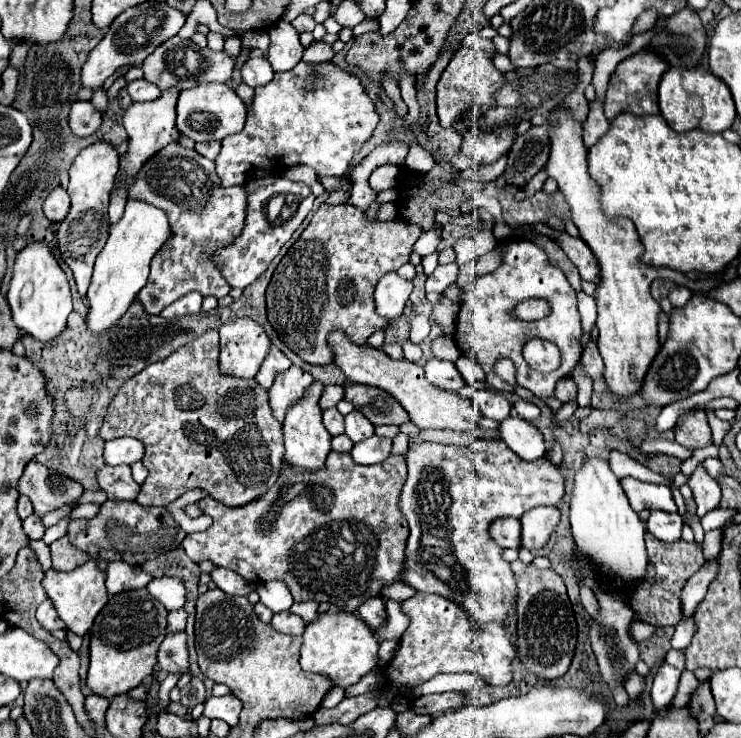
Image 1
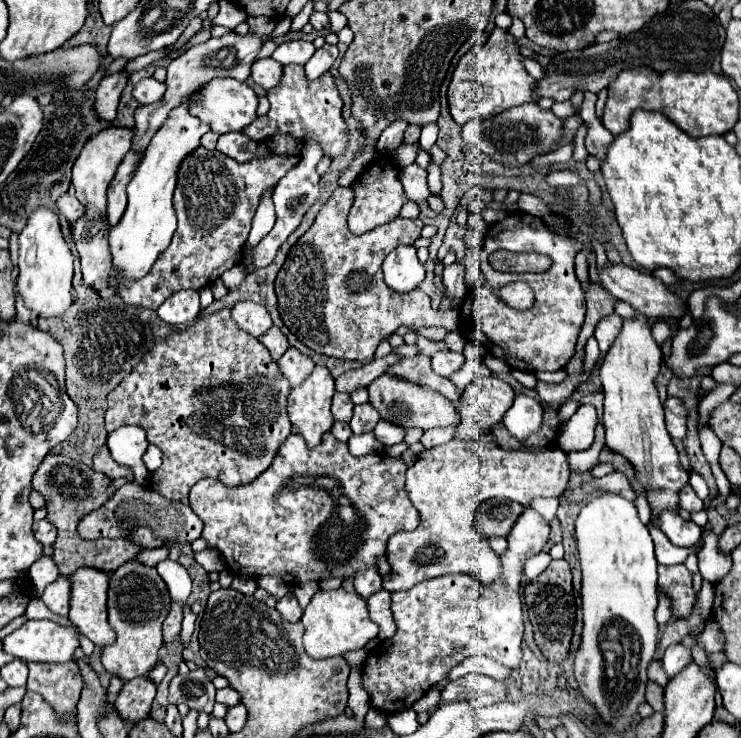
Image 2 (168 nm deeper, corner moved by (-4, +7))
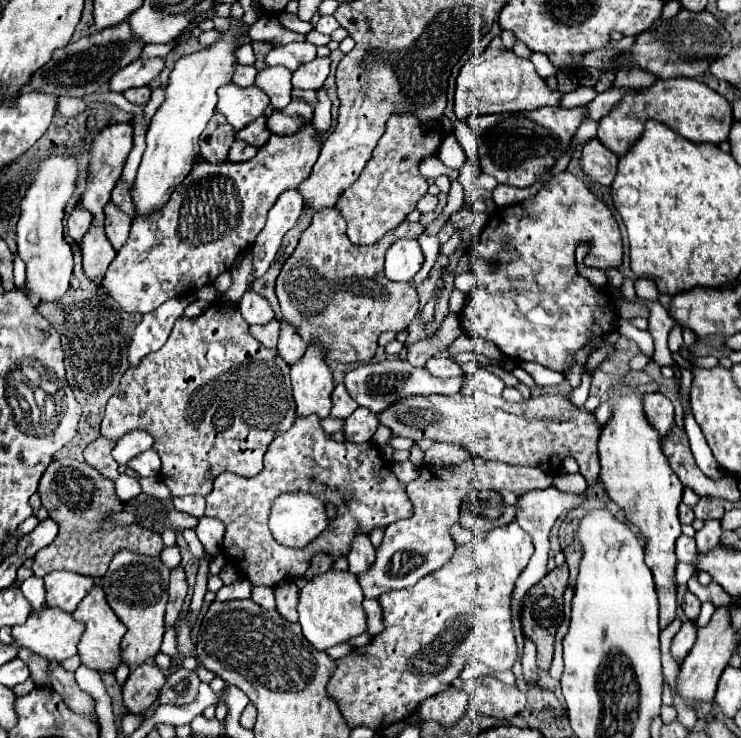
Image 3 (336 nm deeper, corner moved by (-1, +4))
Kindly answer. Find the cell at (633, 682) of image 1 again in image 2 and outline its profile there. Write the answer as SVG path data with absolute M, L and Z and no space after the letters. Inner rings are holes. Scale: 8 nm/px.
M648 682L646 684L646 702L656 710L656 712L662 712L664 710L664 700L662 700L662 688L656 684L656 682Z

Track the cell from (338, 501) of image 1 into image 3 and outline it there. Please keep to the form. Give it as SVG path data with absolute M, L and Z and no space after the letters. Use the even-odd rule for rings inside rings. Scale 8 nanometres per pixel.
M309 415L297 417L289 431L269 443L261 475L245 479L233 473L221 473L215 479L213 491L207 495L205 515L223 521L227 527L223 539L225 559L235 565L251 585L275 587L279 581L303 575L315 553L329 551L339 559L349 553L355 533L369 533L373 527L387 527L399 519L407 519L413 515L413 507L405 493L405 483L393 475L391 463L371 441L337 443L321 429L317 415ZM285 491L313 493L319 499L335 503L339 509L339 517L329 521L329 527L305 549L279 545L267 527L271 503Z

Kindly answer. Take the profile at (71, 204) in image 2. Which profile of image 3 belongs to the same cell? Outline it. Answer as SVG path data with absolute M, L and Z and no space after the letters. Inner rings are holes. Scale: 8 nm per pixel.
M79 205L79 207L69 215L69 221L67 221L69 237L79 243L79 241L85 237L85 233L89 231L91 221L93 221L93 215L91 215L89 211L85 211L85 209Z

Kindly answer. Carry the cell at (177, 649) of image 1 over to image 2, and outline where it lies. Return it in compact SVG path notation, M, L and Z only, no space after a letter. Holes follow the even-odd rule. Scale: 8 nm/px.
M172 604L170 614L164 620L164 644L170 644L178 638L182 626L182 608L180 604Z

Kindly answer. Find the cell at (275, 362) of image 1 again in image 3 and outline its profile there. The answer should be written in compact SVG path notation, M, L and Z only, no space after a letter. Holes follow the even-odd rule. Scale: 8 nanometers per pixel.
M273 319L267 325L251 325L249 331L265 347L277 347L277 339L279 339L279 321L277 319Z

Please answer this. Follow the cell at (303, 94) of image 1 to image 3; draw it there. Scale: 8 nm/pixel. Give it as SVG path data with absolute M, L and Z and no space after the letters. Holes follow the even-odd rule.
M293 89L293 99L283 111L275 111L267 119L267 127L271 133L277 135L293 135L303 125L307 125L313 119L313 107L317 103L315 91L303 91Z

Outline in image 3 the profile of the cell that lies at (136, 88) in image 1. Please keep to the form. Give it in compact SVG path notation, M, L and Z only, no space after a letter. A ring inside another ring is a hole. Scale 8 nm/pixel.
M145 85L145 87L135 87L135 89L131 89L131 91L125 91L123 93L125 95L125 99L129 101L129 103L135 103L135 105L147 105L147 101L149 101L149 97L151 97L151 89Z

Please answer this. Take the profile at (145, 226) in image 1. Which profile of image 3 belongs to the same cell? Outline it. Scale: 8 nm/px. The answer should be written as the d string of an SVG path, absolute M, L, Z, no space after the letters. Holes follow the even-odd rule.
M231 15L227 19L229 31L221 33L219 39L207 49L183 55L169 75L169 83L165 87L165 101L151 119L147 131L147 149L143 153L143 161L135 179L133 203L137 215L149 215L151 211L161 209L169 201L171 191L191 171L191 161L199 153L199 135L215 113L217 89L231 83L233 67L237 65L235 51L239 49L239 39L243 37L241 29L247 25L243 19L235 19Z

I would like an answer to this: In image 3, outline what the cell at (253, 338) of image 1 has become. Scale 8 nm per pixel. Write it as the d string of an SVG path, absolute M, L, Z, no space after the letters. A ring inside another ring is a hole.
M249 289L243 299L239 301L239 311L243 315L243 319L249 323L249 325L263 325L263 323L269 323L275 313L269 305L269 301L261 295L257 295L253 289Z

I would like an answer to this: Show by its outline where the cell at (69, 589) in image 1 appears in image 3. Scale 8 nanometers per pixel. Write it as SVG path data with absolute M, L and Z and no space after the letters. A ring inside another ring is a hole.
M93 587L93 591L79 603L79 607L73 611L73 617L77 621L85 623L85 633L79 641L79 657L81 663L95 671L113 671L121 663L121 639L127 631L127 627L117 619L113 609L109 607L105 593L101 587Z

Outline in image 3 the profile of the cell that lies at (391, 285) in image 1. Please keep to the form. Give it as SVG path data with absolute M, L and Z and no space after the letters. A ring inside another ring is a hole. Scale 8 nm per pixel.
M399 239L387 249L385 275L391 281L411 281L423 261L425 257L417 239Z

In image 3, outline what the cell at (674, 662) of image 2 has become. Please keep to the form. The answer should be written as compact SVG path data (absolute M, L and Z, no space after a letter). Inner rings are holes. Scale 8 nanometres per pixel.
M685 621L681 625L681 629L677 631L677 635L673 637L673 643L671 643L671 657L673 659L685 659L687 653L691 651L693 643L697 639L697 629L693 625L693 621Z

